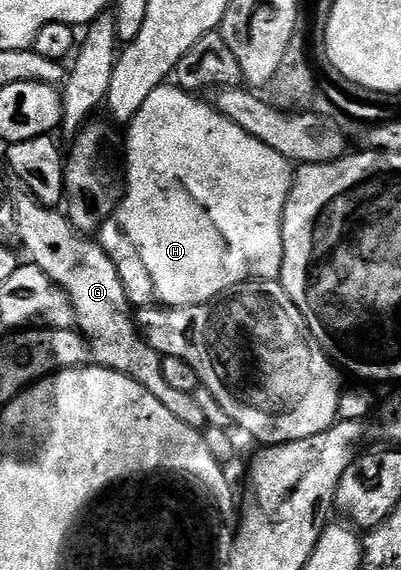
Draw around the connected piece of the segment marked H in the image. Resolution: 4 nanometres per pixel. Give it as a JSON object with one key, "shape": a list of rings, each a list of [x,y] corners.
{"shape":[[[165,84],[154,88],[146,99],[146,104],[138,108],[132,122],[127,123],[128,130],[128,170],[126,169],[126,185],[120,206],[109,219],[105,220],[98,231],[100,247],[114,260],[118,268],[118,276],[122,276],[122,284],[128,293],[128,300],[136,308],[147,308],[153,304],[161,306],[197,306],[203,302],[211,302],[220,294],[242,282],[249,280],[279,279],[282,260],[284,259],[284,241],[282,240],[282,224],[286,200],[292,191],[294,177],[293,163],[284,158],[274,148],[262,144],[254,136],[242,132],[238,124],[234,124],[226,116],[222,116],[211,105],[199,102],[199,97],[189,91],[180,89],[175,84]]]}

